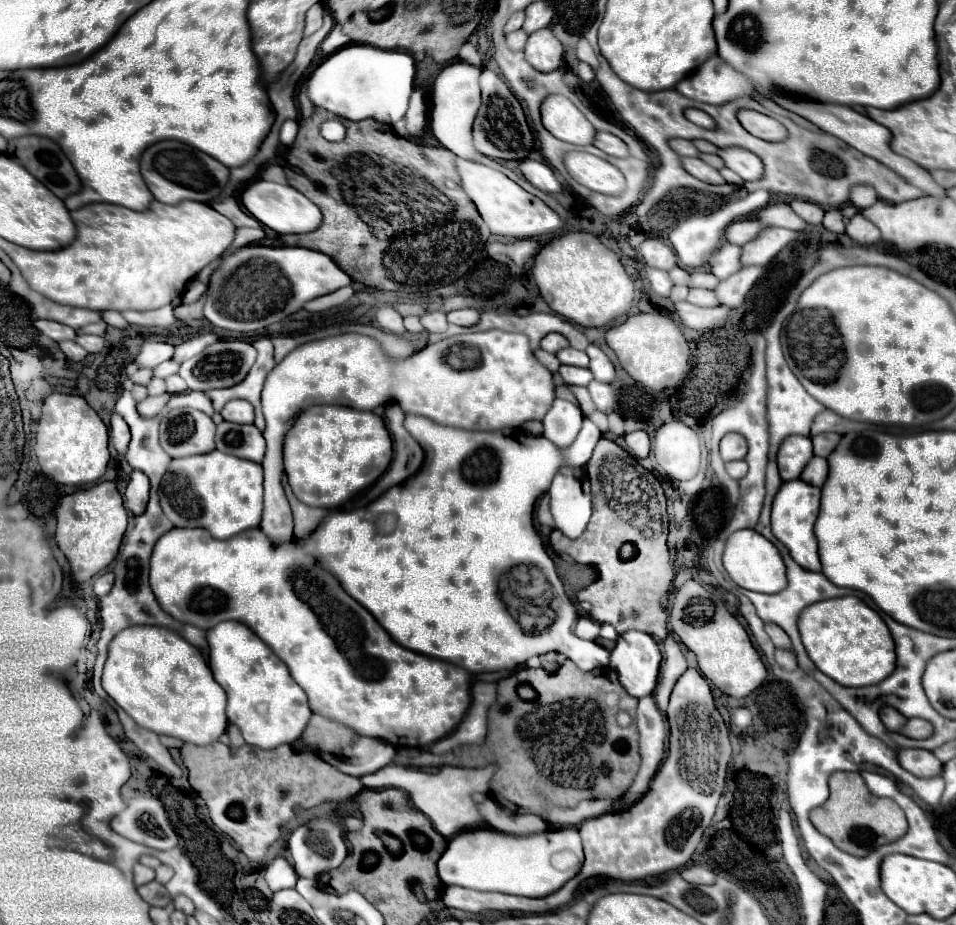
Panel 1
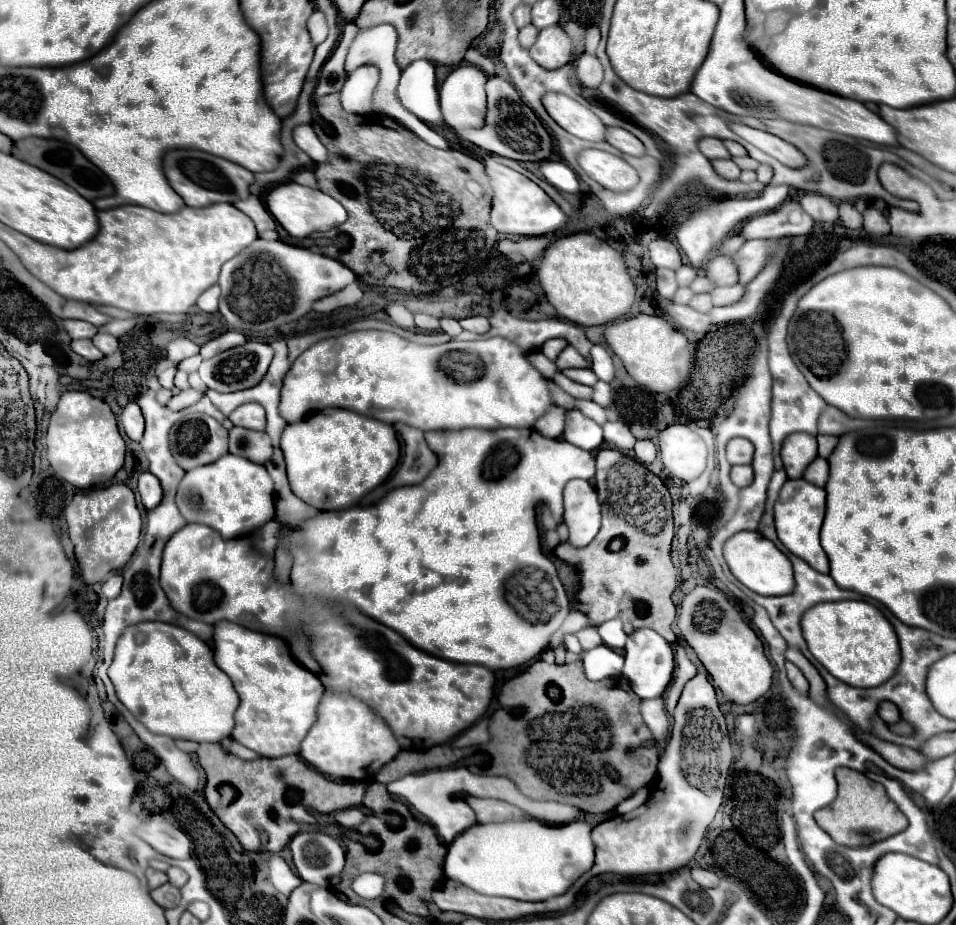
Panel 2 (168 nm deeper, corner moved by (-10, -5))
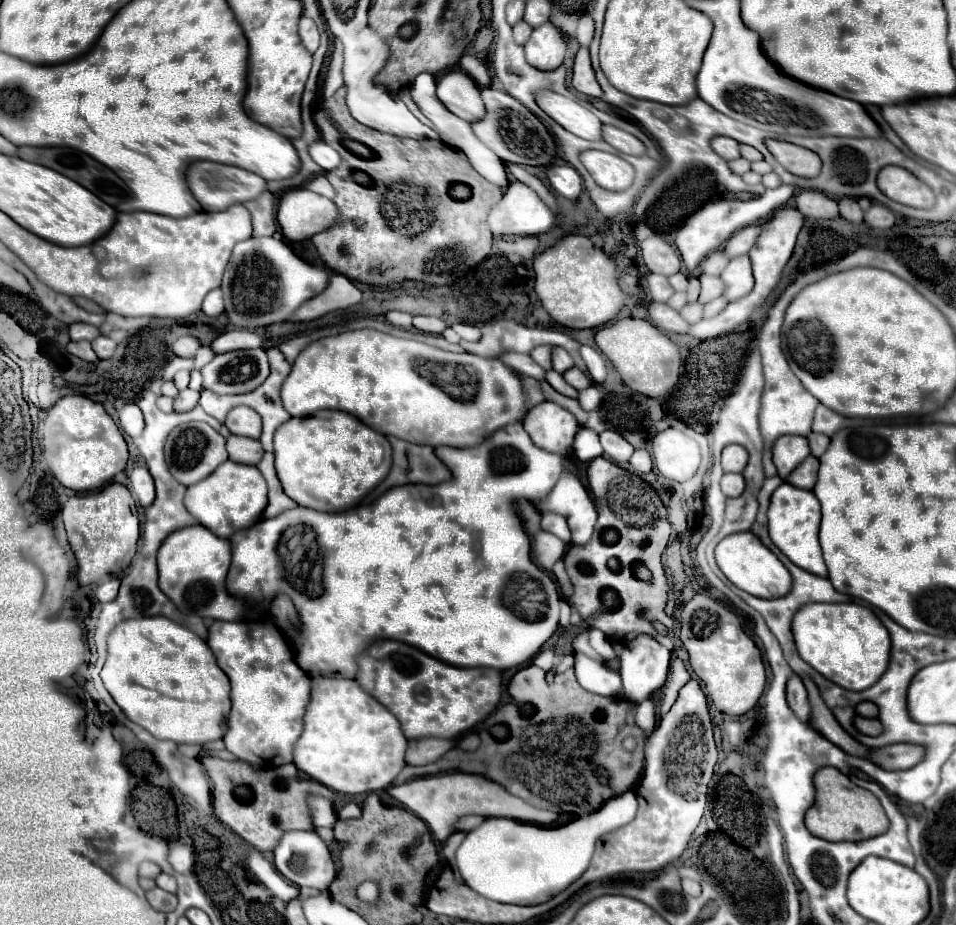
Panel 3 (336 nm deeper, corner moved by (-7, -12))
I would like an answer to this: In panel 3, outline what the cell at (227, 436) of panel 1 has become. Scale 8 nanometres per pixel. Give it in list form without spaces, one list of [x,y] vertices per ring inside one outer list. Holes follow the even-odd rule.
[[[231,435],[227,439],[227,451],[229,451],[229,459],[245,465],[257,465],[265,453],[257,439],[239,437],[239,435]]]

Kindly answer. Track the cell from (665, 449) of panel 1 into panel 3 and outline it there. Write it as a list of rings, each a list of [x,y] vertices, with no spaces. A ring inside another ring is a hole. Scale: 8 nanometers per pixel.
[[[665,429],[653,437],[653,463],[671,481],[689,481],[701,463],[699,445],[677,429]]]

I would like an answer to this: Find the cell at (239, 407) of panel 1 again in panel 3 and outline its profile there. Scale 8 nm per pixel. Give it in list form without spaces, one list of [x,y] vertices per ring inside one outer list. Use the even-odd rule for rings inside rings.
[[[249,407],[231,409],[225,425],[233,435],[243,435],[243,437],[253,437],[253,439],[261,437],[261,417]]]

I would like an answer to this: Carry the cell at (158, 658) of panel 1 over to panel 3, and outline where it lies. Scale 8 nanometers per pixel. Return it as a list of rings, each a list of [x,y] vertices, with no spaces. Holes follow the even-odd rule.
[[[143,617],[127,619],[113,629],[109,635],[109,655],[101,671],[105,689],[111,693],[121,711],[129,721],[141,725],[157,739],[167,739],[173,743],[205,745],[223,739],[227,729],[227,717],[231,709],[229,701],[229,679],[215,663],[215,657],[207,643],[165,617]]]

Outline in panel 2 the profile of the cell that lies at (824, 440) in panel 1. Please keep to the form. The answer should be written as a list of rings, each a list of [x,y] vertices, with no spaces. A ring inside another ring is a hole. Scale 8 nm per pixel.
[[[818,436],[818,456],[828,458],[828,454],[832,454],[832,450],[836,448],[836,442],[836,436]]]

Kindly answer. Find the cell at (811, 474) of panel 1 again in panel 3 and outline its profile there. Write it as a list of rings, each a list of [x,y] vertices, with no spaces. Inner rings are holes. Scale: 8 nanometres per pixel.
[[[809,455],[791,475],[789,475],[789,483],[801,489],[813,489],[813,485],[817,483],[817,465],[819,459],[815,459],[813,455]]]

